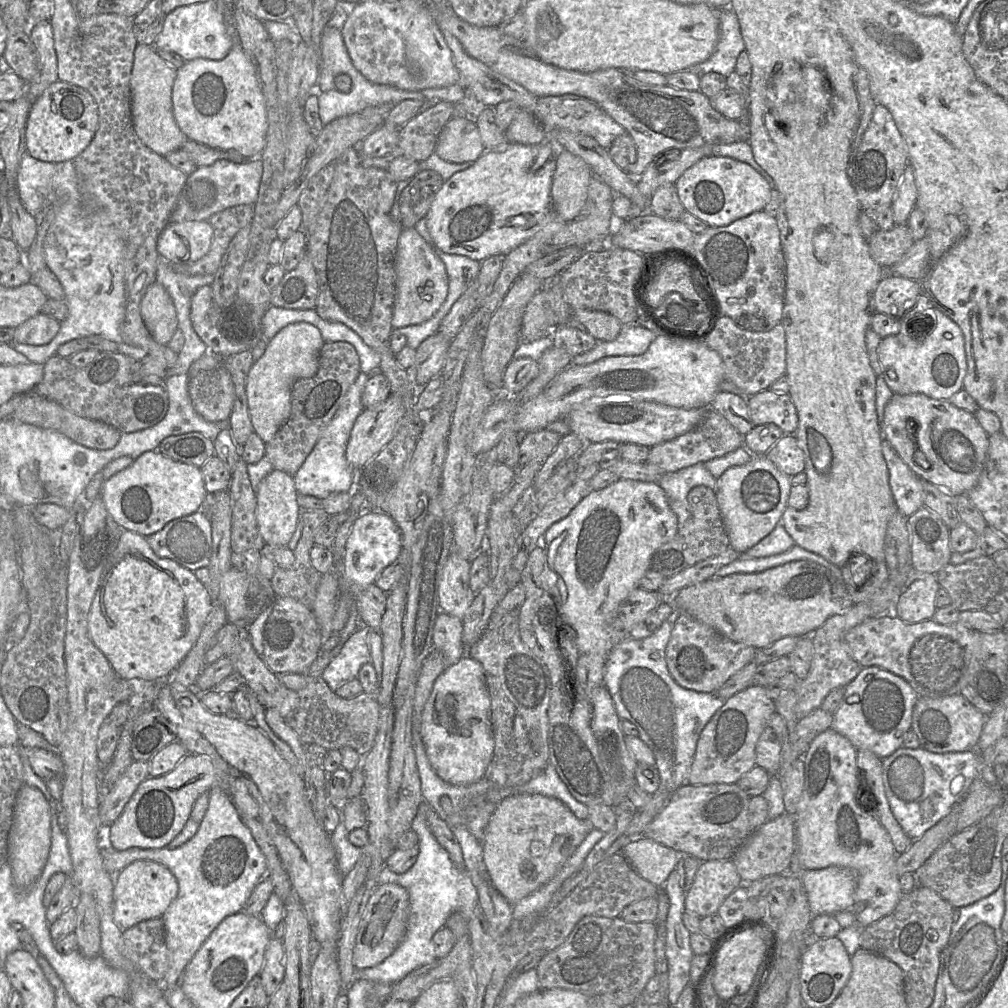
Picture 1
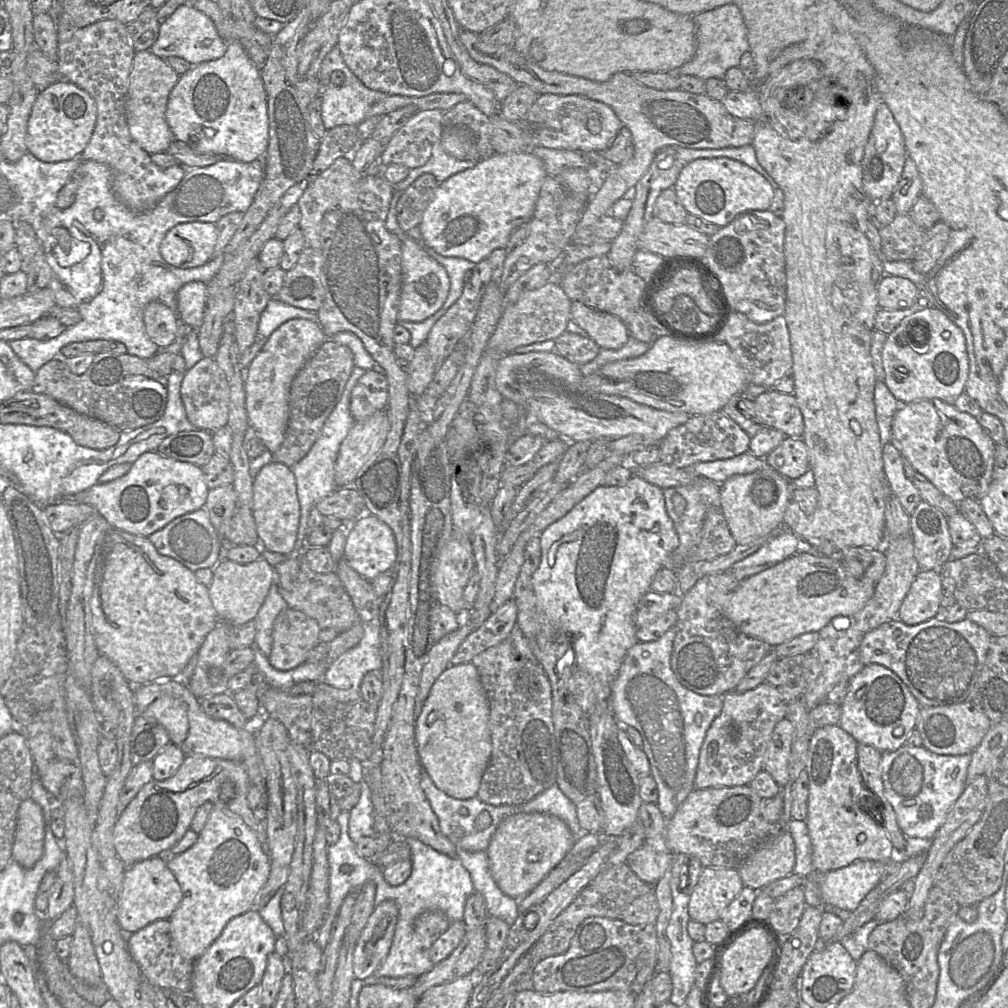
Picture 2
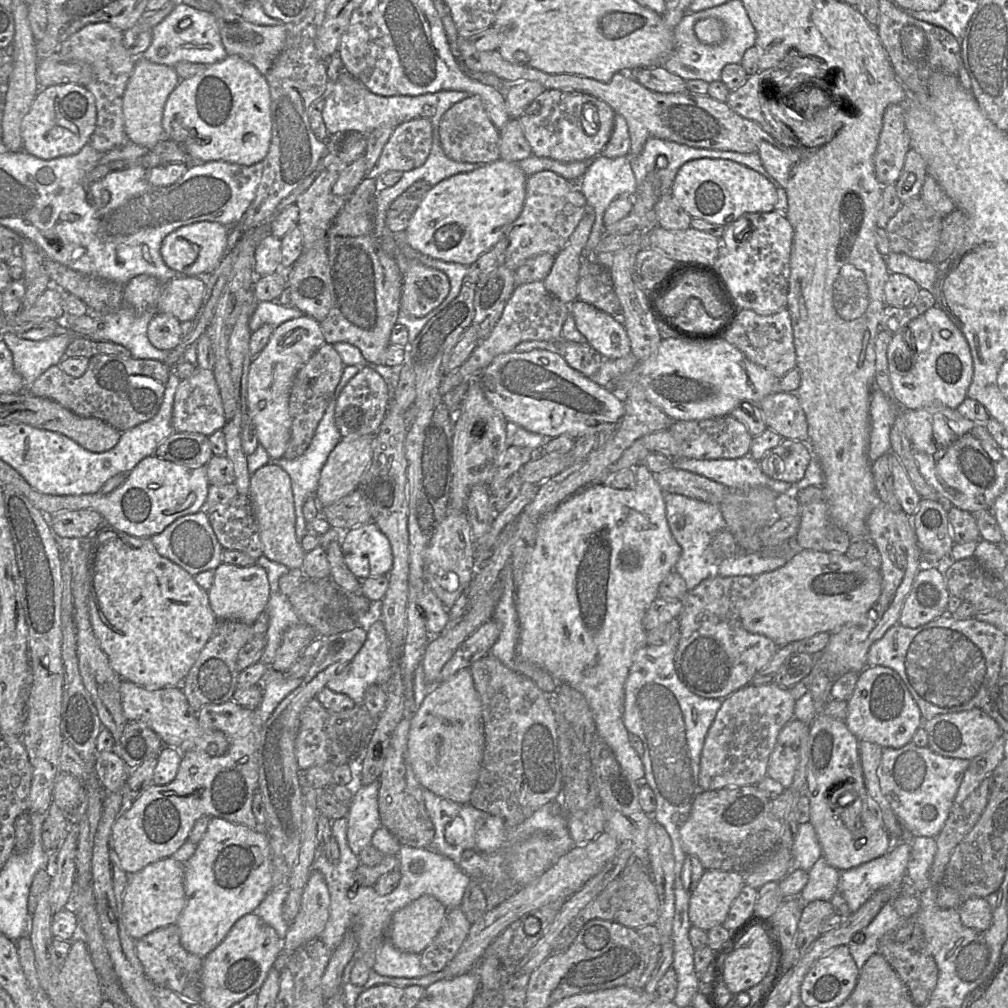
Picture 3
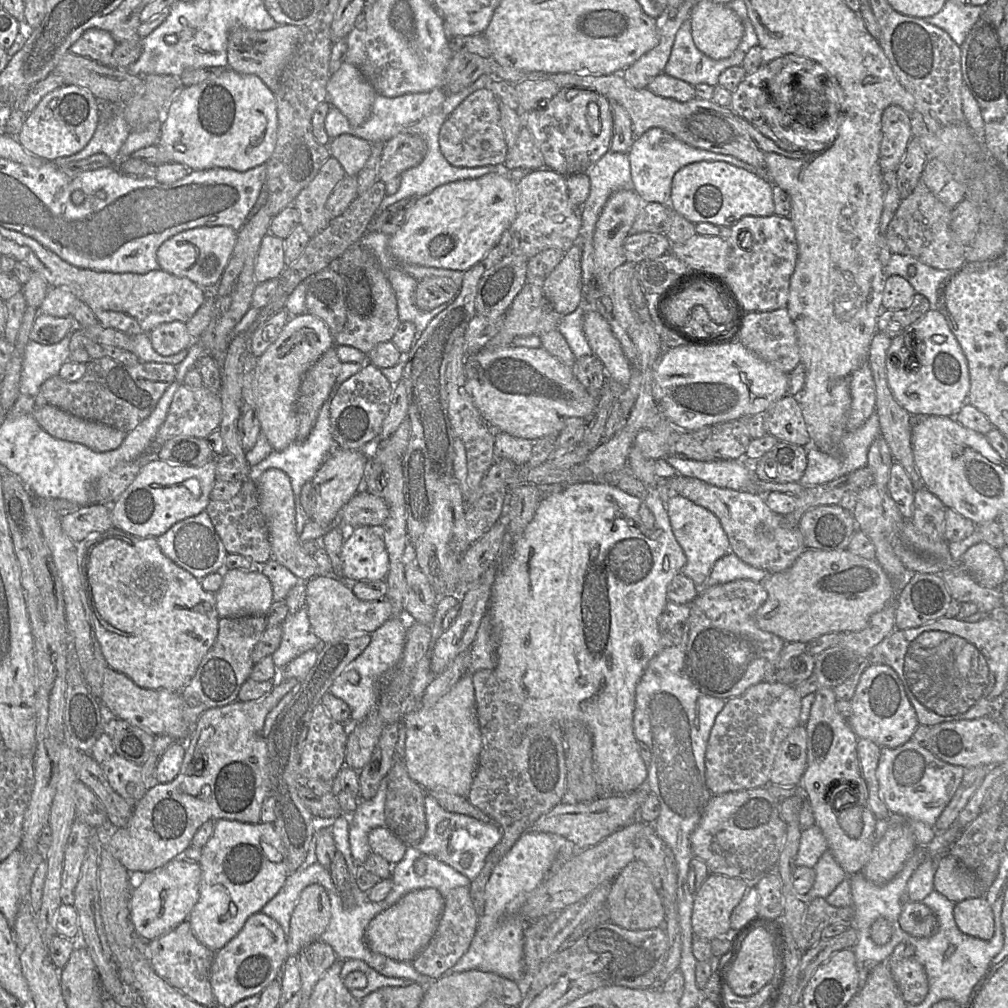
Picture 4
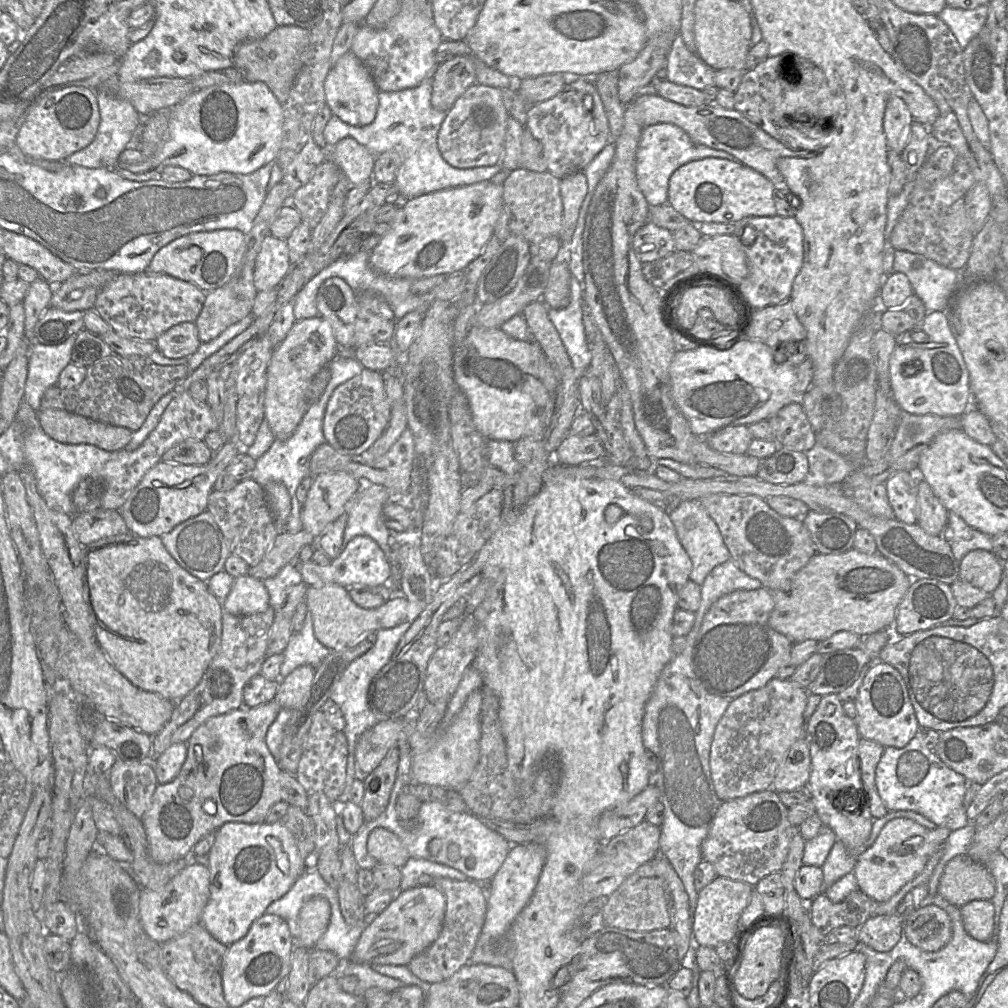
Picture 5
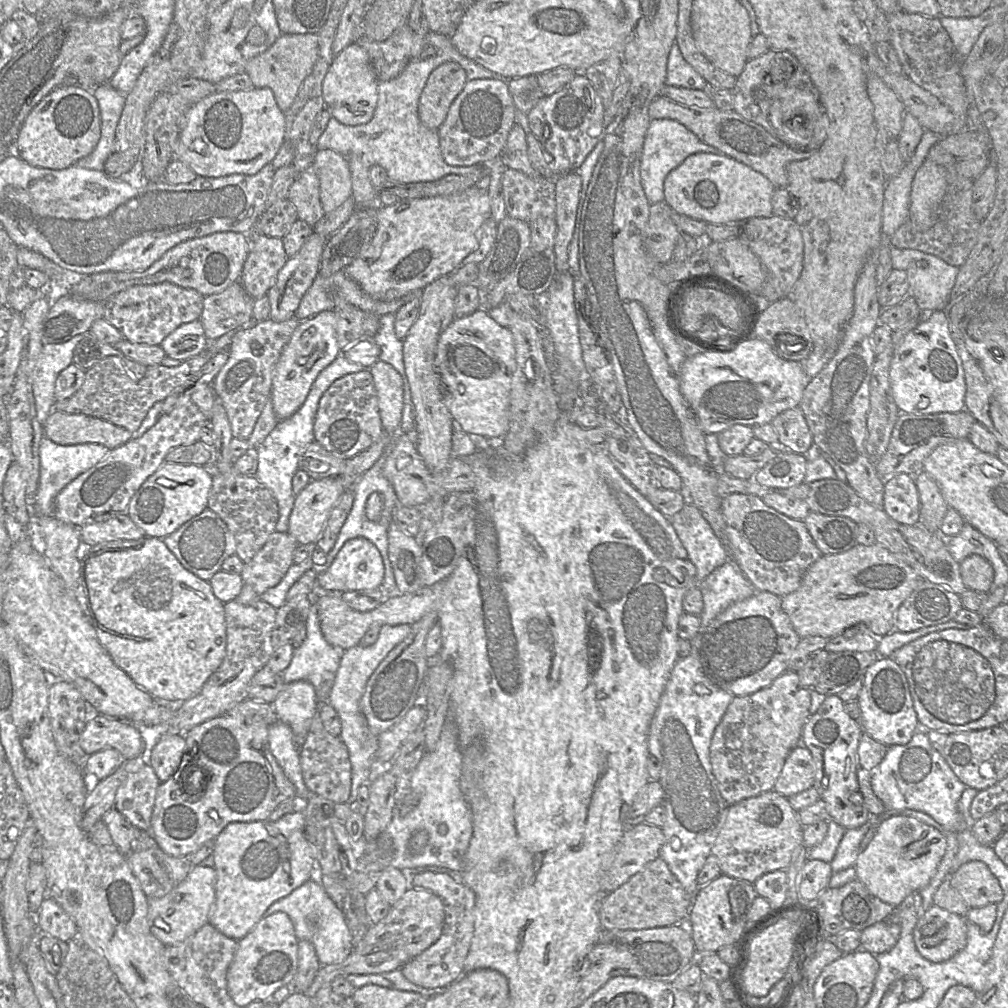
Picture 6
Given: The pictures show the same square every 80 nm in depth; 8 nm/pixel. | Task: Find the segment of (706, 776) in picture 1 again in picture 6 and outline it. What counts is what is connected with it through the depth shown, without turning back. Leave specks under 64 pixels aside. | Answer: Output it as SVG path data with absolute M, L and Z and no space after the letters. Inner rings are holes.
M786 671L773 683L753 694L734 697L715 729L710 745L712 773L728 805L773 790L789 752L801 744L802 731L811 716L811 690L802 686L797 672Z

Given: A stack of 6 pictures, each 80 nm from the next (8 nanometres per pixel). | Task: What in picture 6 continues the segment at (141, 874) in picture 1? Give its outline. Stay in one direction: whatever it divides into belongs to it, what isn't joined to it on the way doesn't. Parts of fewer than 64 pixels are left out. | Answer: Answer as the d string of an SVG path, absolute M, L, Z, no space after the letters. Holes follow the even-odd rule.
M194 865L186 878L161 898L148 898L148 923L152 934L165 946L180 943L208 923L215 902L216 871Z

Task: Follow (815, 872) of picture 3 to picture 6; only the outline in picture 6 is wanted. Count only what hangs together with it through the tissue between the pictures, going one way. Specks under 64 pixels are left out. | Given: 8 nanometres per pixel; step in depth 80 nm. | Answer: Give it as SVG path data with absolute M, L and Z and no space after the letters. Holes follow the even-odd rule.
M871 817L859 828L846 830L830 866L833 873L854 867L860 853L859 847L866 833L870 830L873 822Z

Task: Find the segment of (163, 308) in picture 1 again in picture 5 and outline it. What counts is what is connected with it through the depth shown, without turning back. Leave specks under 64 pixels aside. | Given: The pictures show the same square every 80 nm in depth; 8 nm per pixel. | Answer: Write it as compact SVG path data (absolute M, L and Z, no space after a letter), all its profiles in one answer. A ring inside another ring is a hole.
M184 322L166 330L154 343L163 356L177 359L191 356L199 348L201 341L195 323Z

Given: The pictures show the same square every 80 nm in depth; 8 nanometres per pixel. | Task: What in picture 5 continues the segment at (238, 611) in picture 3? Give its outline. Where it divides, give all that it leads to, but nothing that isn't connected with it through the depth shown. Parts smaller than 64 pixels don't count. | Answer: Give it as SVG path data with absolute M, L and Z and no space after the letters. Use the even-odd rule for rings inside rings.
M246 574L234 578L222 605L224 611L233 615L262 613L270 607L269 594L263 581Z

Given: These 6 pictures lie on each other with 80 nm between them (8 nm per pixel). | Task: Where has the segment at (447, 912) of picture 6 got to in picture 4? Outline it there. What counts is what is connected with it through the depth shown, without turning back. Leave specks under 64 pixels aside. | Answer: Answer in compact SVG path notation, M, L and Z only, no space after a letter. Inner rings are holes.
M468 886L451 889L445 897L445 907L437 930L422 952L411 962L417 972L432 980L442 977L466 953L475 936L479 914L477 913Z

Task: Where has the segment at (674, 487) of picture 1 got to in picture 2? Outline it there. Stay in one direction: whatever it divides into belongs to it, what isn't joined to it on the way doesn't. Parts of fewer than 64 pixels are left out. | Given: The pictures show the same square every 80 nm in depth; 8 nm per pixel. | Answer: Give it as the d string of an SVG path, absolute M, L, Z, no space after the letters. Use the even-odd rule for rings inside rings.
M698 476L692 484L666 488L662 491L665 508L674 523L679 545L683 547L682 552L688 552L699 541L707 508L721 507L720 484ZM674 494L679 494L686 500L686 507L681 515L674 510L672 502Z

